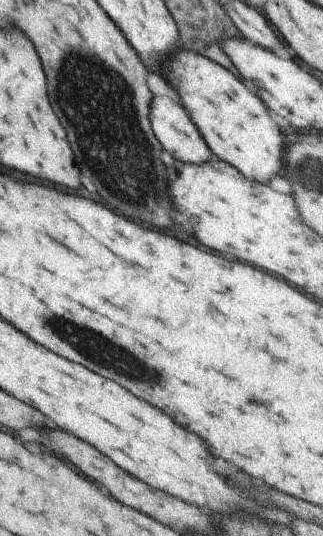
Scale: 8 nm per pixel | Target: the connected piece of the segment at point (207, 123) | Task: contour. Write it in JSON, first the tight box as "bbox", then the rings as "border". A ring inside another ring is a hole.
{"bbox":[165,48,285,186],"border":[[[177,48],[179,54],[171,60],[165,76],[173,82],[181,104],[189,110],[193,124],[197,126],[201,138],[215,156],[231,164],[247,178],[269,186],[278,178],[281,158],[285,154],[283,141],[277,124],[267,117],[267,107],[251,90],[247,90],[231,72],[223,70],[219,64],[199,56],[193,50]]]}

